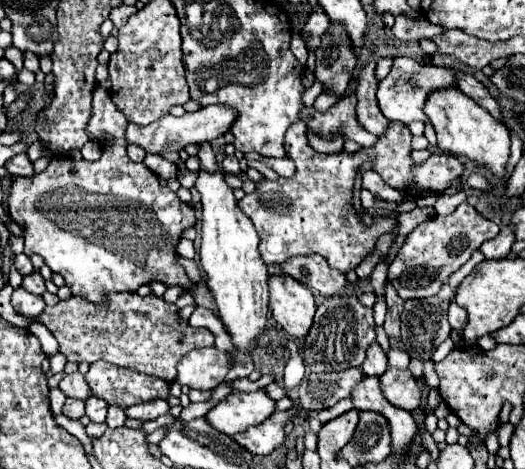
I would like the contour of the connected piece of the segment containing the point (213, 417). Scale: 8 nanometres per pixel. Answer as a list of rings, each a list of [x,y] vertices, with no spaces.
[[[265,389],[253,393],[231,393],[219,405],[215,405],[205,419],[225,435],[237,435],[247,427],[261,425],[275,413],[275,401]]]

